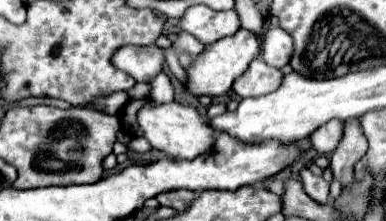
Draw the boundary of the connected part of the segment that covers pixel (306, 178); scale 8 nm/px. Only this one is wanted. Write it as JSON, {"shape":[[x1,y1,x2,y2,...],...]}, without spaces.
{"shape":[[302,169,300,171,300,181,304,185,304,191,318,203,328,203,328,181,324,177,318,177,318,175,312,175,308,169]]}

